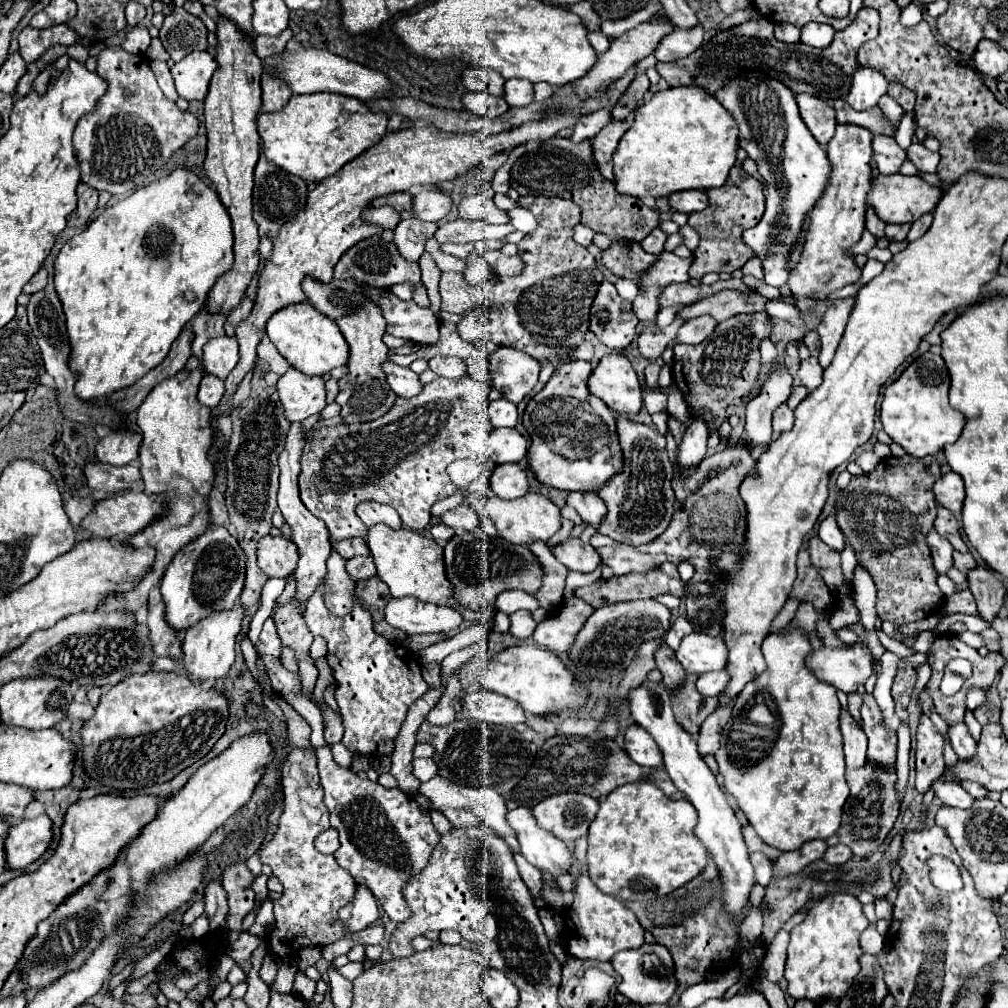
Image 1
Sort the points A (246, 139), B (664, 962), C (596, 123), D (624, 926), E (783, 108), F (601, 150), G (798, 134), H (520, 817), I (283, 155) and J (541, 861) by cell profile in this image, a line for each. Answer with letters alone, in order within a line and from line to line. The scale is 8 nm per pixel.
A
B
C
D
E G
F
H J
I

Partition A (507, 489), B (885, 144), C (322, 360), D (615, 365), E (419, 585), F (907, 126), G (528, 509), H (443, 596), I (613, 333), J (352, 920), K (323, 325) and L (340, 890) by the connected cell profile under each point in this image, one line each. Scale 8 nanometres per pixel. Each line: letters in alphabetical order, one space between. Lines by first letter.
A
B
C K
D
E H
F
G
I
J
L

